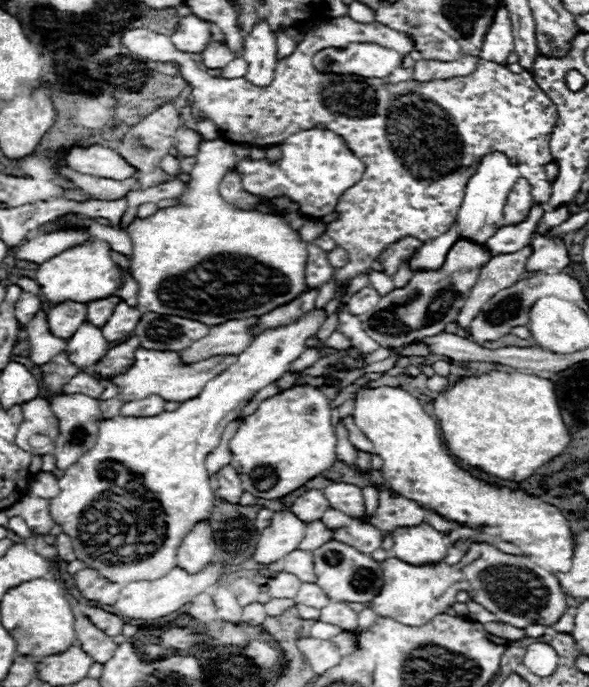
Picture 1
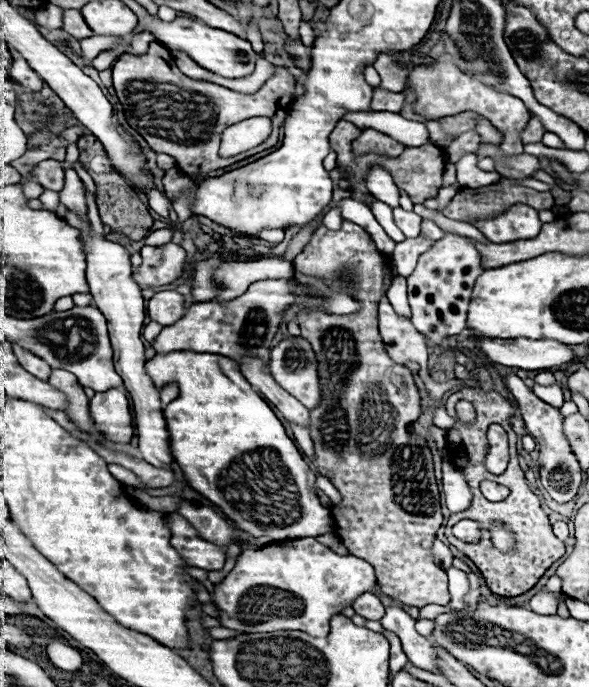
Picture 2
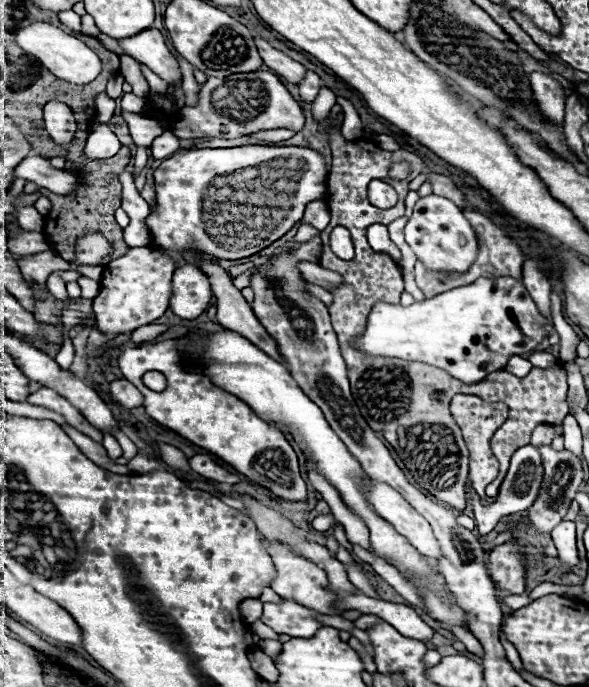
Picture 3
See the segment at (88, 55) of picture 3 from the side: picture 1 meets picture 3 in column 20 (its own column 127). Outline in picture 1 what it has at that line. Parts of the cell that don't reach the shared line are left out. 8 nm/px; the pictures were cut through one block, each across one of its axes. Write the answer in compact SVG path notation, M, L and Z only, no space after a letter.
M344 16L344 18L330 18L328 22L322 22L322 26L320 26L318 30L308 32L308 34L304 36L304 40L296 46L296 50L294 50L288 58L278 60L278 64L276 64L276 72L274 72L274 80L272 80L270 88L254 88L254 86L252 86L248 80L244 80L244 78L234 78L234 80L212 78L212 76L208 76L206 72L202 72L202 70L194 64L194 60L192 60L190 56L186 56L184 52L178 52L178 50L174 48L174 44L172 44L170 36L164 36L164 34L158 34L158 32L152 32L152 30L144 28L124 30L120 42L122 42L130 52L134 52L134 54L138 54L138 56L144 56L146 60L152 60L152 62L170 62L170 64L174 64L174 66L178 68L180 76L192 86L192 102L190 102L192 116L194 116L196 120L198 120L198 118L208 118L208 120L212 120L212 122L218 126L218 130L222 130L222 138L230 142L236 144L248 144L248 142L252 142L252 146L270 146L270 144L280 144L280 142L284 142L290 134L296 134L296 132L300 132L300 130L308 130L308 128L324 128L324 130L332 130L332 132L336 132L336 134L346 142L346 146L348 146L348 148L350 148L350 150L352 150L352 152L366 164L366 170L364 170L364 174L362 174L362 180L358 180L358 184L350 186L350 190L346 190L346 192L338 198L338 204L336 204L336 208L334 208L334 212L338 214L338 218L334 218L334 220L328 222L328 226L326 226L326 234L336 242L336 246L346 248L346 252L348 252L348 264L336 272L336 284L350 284L354 276L358 276L358 274L370 274L370 272L372 272L372 262L378 260L380 254L382 254L390 244L398 242L400 238L414 236L414 238L426 242L426 240L430 240L430 238L438 238L440 234L444 234L444 232L452 226L452 222L454 222L454 218L456 218L456 212L460 210L462 196L464 196L464 186L468 183L468 178L470 178L472 174L475 174L474 168L478 166L478 160L480 160L486 152L496 152L496 150L498 150L498 152L506 152L508 164L518 167L519 172L519 167L521 165L526 165L528 167L529 165L536 166L536 164L548 164L550 160L554 160L554 156L552 156L552 152L550 152L550 132L552 132L552 128L554 128L554 124L556 124L558 112L556 112L556 108L554 108L554 102L540 90L540 86L534 82L534 78L532 78L528 72L512 74L506 66L498 66L498 64L494 64L494 62L478 60L476 70L474 70L472 74L464 76L464 78L434 80L434 82L414 82L414 80L408 80L408 82L400 82L400 84L388 84L388 82L382 80L382 78L378 78L378 80L368 80L368 82L366 82L366 80L360 78L360 76L346 76L346 88L342 88L342 92L334 92L334 78L324 78L324 80L322 80L322 74L316 74L316 72L314 72L314 66L310 64L314 52L320 52L322 48L344 48L346 47L346 44L352 44L352 42L376 42L376 44L382 44L384 48L394 48L396 52L412 52L412 50L414 50L414 44L412 44L412 40L410 40L406 34L402 34L402 32L394 32L394 30L382 26L382 24L376 24L376 22L374 22L374 24L354 24L354 20L350 20L348 16Z

